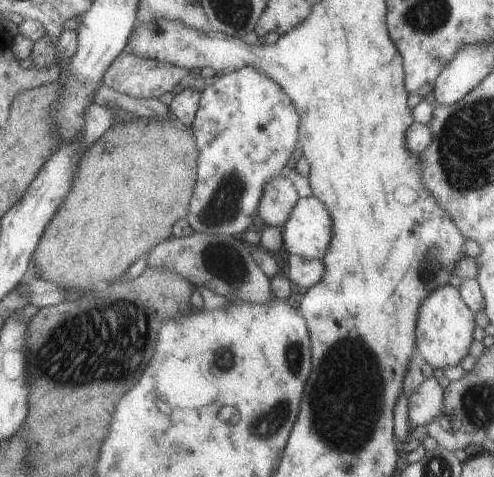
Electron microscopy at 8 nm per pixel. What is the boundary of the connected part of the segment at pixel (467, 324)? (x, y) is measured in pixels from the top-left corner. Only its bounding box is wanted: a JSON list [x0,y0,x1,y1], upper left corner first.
[415,284,475,369]

